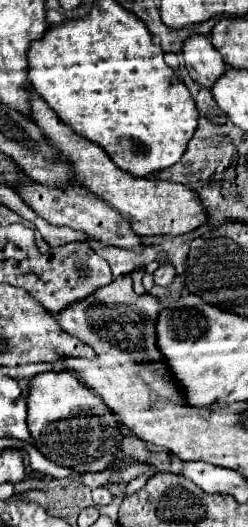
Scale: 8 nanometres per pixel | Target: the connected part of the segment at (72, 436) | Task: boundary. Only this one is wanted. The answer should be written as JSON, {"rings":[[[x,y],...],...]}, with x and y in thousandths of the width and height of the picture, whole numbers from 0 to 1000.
{"rings":[[[286,702],[246,706],[181,706],[149,710],[117,729],[117,751],[109,751],[109,808],[125,820],[125,831],[149,846],[149,854],[198,869],[206,877],[286,888],[302,896],[407,896],[464,880],[472,858],[488,854],[488,808],[472,805],[464,789],[431,778],[415,759],[343,729],[310,721],[310,713]]]}

